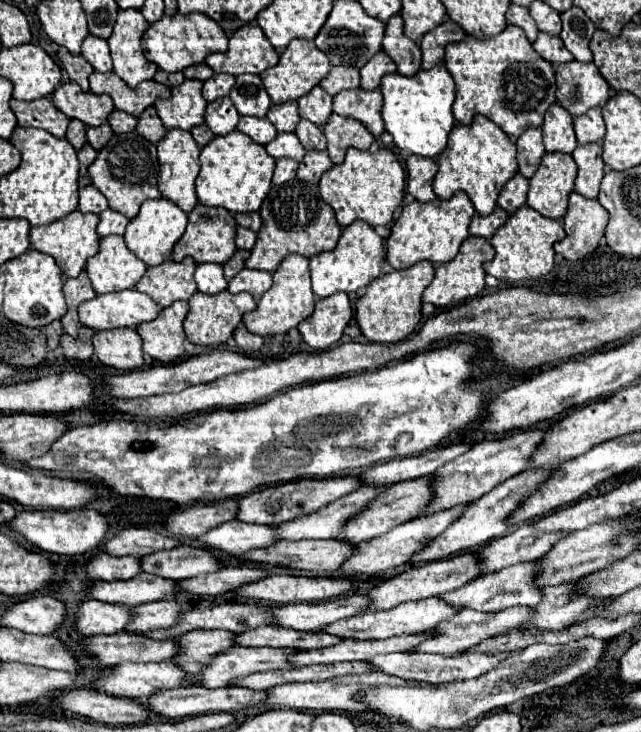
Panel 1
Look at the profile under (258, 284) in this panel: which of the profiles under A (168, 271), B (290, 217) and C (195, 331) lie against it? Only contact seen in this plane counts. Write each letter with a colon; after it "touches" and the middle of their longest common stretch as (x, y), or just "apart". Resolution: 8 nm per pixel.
A: apart
B: touches (258, 270)
C: touches (241, 293)

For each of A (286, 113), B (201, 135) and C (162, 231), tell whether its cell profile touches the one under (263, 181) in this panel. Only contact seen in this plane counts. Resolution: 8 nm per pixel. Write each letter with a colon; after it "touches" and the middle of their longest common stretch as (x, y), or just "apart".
A: apart
B: touches (208, 142)
C: apart

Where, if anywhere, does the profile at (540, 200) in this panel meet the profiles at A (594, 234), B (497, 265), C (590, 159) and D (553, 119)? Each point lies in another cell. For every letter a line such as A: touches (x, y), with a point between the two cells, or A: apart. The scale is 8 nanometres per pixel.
A: touches (567, 205)
B: touches (541, 214)
C: touches (577, 171)
D: touches (559, 152)

